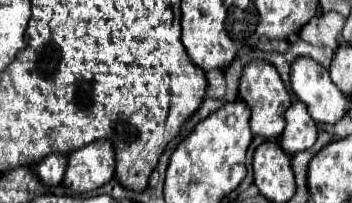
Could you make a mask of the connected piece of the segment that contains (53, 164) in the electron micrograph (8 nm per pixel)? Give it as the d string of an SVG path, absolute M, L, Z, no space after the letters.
M50 154L38 164L36 174L44 184L54 186L54 184L62 182L66 166L68 166L68 156L66 154Z

